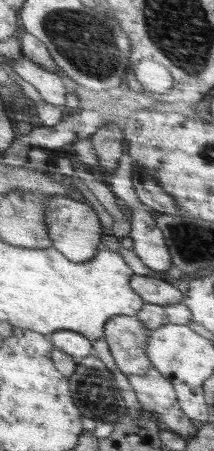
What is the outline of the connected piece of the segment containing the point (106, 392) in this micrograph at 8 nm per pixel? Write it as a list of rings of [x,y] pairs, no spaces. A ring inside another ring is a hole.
[[[91,355],[79,360],[78,371],[70,378],[70,383],[73,399],[76,399],[77,407],[81,409],[84,416],[115,425],[115,423],[120,423],[125,414],[129,413],[119,384],[116,383],[113,373],[101,357]]]

